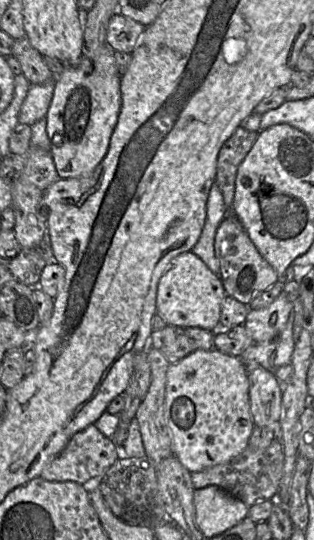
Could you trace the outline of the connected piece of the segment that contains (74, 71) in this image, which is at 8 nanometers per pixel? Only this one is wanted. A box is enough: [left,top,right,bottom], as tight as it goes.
[46,45,122,178]

